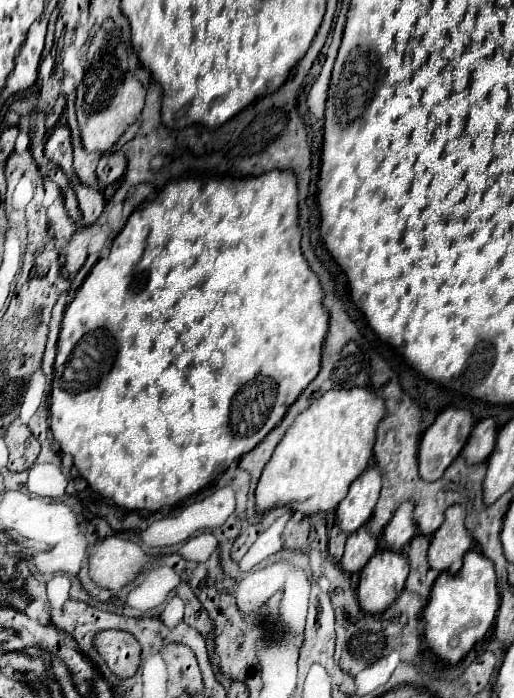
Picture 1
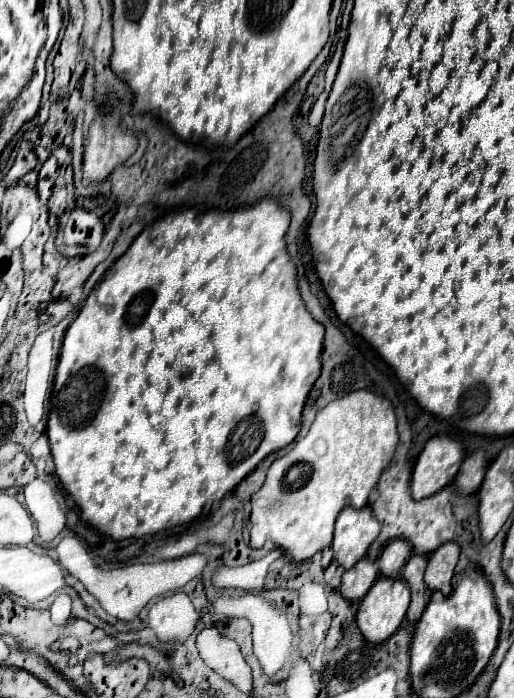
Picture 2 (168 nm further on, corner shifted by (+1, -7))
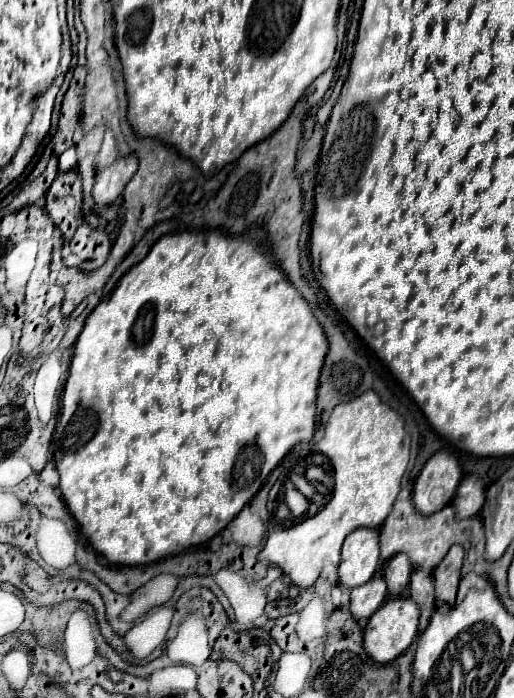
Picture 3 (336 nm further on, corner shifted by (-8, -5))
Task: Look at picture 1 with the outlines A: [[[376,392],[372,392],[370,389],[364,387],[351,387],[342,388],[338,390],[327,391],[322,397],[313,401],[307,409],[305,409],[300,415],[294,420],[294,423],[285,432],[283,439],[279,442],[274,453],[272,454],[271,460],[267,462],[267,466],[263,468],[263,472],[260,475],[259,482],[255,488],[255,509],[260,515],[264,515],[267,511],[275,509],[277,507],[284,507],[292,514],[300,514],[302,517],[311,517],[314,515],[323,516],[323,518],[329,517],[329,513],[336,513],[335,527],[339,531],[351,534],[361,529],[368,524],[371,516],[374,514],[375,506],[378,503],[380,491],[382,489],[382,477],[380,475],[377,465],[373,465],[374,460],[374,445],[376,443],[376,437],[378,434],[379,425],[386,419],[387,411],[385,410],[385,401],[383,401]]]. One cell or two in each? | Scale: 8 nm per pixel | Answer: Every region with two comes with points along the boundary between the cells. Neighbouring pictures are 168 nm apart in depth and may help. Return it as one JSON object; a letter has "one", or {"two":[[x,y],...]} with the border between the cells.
{"A":{"two":[[372,465],[370,464],[348,487],[346,494],[335,509],[336,512]]}}

